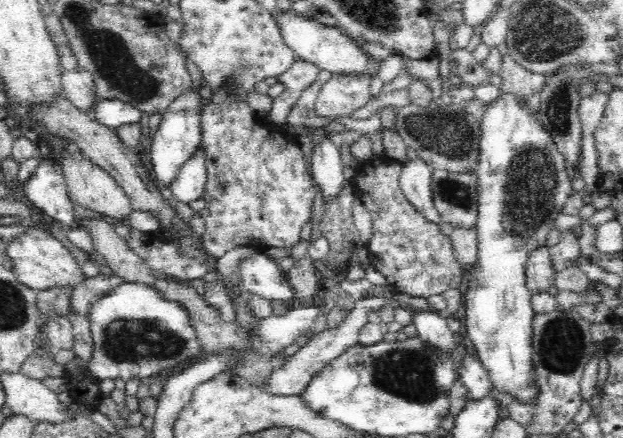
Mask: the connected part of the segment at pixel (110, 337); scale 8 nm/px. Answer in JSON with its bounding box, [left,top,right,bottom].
[88,282,203,381]

